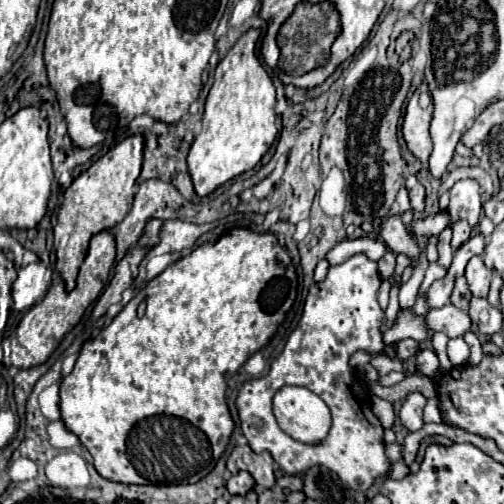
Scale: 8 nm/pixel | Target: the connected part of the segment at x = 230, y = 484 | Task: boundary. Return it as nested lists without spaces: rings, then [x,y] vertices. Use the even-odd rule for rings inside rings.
[[[247,474],[231,476],[231,478],[227,480],[227,484],[225,484],[225,488],[229,490],[231,496],[235,496],[235,494],[243,494],[243,492],[247,492],[251,486],[253,486],[253,482],[251,482],[251,476],[247,478]]]

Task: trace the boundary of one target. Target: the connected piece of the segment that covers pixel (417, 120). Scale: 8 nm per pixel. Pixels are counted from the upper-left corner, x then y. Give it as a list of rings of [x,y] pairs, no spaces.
[[[415,92],[407,104],[405,120],[403,120],[403,136],[407,142],[407,148],[413,156],[417,156],[421,162],[427,162],[431,156],[431,136],[429,136],[429,124],[431,124],[431,112],[433,106],[421,108],[419,104],[419,92]]]

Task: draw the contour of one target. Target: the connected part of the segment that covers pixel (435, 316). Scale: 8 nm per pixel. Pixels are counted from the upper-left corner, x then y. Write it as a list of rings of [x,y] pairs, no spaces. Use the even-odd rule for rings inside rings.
[[[445,304],[443,308],[431,308],[427,312],[427,326],[433,332],[443,332],[449,338],[463,336],[471,328],[471,318],[467,312],[455,308],[453,304]]]

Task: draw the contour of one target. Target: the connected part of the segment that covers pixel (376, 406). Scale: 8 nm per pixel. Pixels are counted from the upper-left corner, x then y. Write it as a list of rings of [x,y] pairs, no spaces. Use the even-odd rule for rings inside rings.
[[[371,396],[371,406],[375,416],[381,420],[381,426],[391,428],[392,419],[395,419],[393,406],[387,400],[381,400],[377,396]]]

